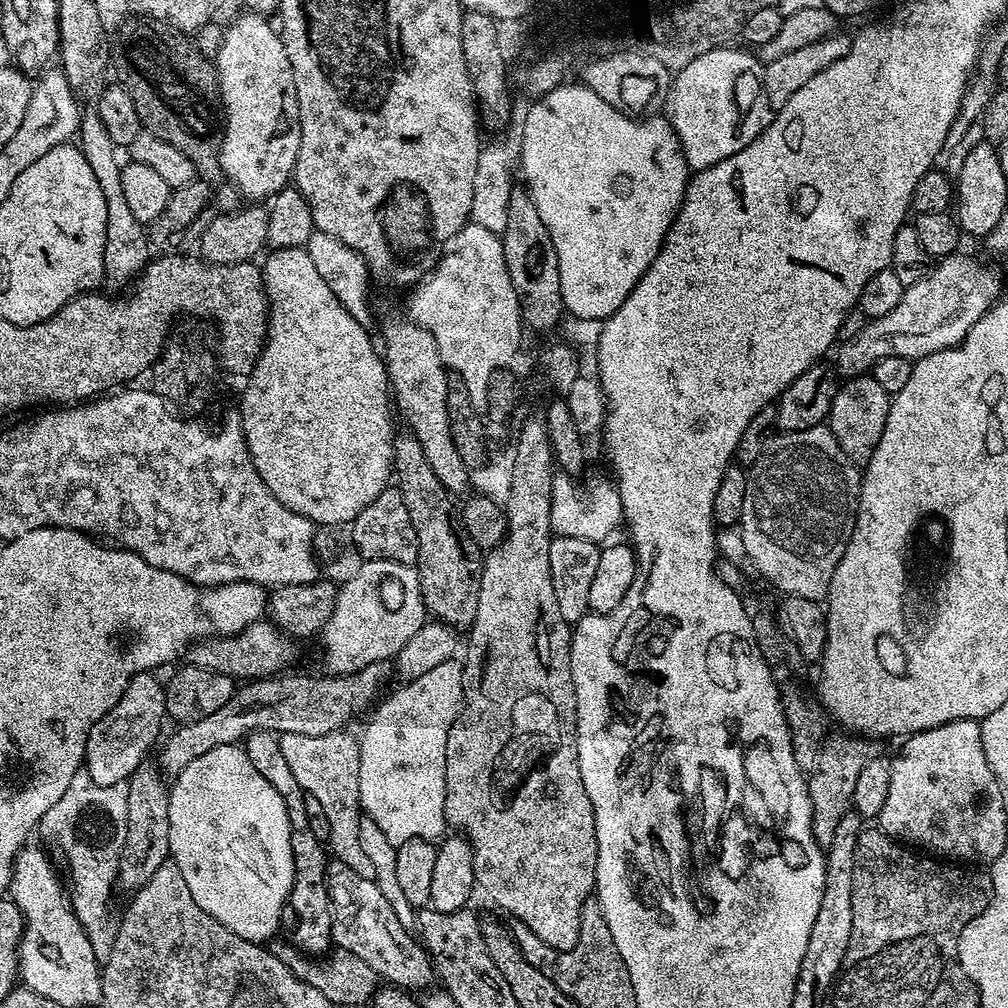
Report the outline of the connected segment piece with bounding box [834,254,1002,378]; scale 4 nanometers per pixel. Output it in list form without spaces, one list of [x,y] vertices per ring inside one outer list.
[[[953,254],[943,257],[922,282],[904,289],[898,306],[888,314],[869,319],[853,340],[839,345],[840,353],[834,359],[839,375],[851,378],[867,373],[882,358],[901,356],[913,362],[938,350],[961,344],[968,331],[992,309],[1000,299],[1000,276],[992,268],[979,264],[972,256]]]

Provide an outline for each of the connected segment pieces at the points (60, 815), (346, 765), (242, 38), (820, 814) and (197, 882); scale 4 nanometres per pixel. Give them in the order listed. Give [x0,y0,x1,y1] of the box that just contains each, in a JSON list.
[[38,770,127,962],[280,730,375,877],[214,12,300,202],[807,730,882,846],[168,744,294,942]]

